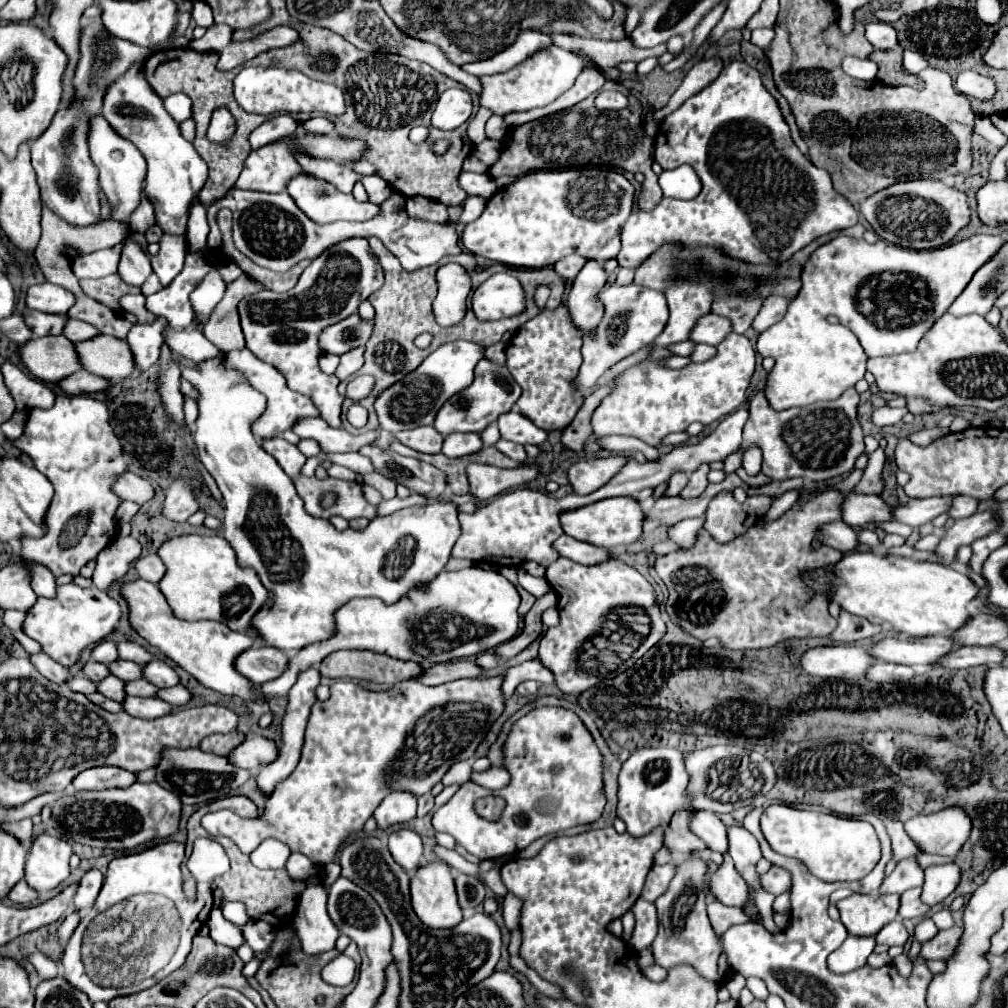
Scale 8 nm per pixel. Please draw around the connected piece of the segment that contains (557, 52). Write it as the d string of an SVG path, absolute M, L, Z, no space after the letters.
M549 47L533 57L529 57L525 63L513 67L507 73L483 77L483 93L481 93L481 107L491 109L495 115L507 115L511 111L529 111L535 107L545 107L553 103L561 93L565 93L573 81L579 77L581 71L585 71L591 63L587 59L581 59L575 53L569 53L559 47Z

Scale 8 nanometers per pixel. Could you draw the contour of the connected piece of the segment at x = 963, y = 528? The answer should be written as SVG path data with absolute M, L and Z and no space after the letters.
M989 511L975 513L975 515L967 517L967 519L955 521L955 525L949 527L943 533L943 537L941 537L941 541L939 541L937 549L935 549L935 559L933 561L947 563L947 565L955 563L959 547L973 543L975 539L983 537L985 533L989 533L993 529L995 529L995 519L991 517Z

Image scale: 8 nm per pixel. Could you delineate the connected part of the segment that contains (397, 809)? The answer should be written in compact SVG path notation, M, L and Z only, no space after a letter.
M393 791L375 809L373 817L377 821L377 829L391 829L395 825L411 821L415 817L415 811L417 811L415 795L407 791Z

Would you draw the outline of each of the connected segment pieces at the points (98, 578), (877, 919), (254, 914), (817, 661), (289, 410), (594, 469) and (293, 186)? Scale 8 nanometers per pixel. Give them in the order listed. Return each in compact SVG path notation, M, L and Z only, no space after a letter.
M119 537L115 543L105 547L97 557L97 567L93 573L93 583L101 591L109 591L113 583L119 583L131 563L141 555L141 543L133 537Z
M853 893L847 899L841 899L837 903L839 913L841 913L841 921L847 927L847 931L851 935L877 935L879 929L883 929L887 923L891 923L897 917L897 909L899 909L899 895L861 895L861 893Z
M217 837L217 841L223 845L225 853L231 859L231 871L213 879L213 885L217 889L223 891L225 901L241 901L247 907L247 913L251 919L264 920L274 929L278 927L278 923L291 922L293 919L297 897L303 893L305 889L305 881L295 881L287 875L285 869L279 871L263 871L251 865L249 855L241 853L239 847L227 839L227 837Z
M855 645L815 647L801 657L803 671L825 679L859 679L873 663L875 657Z
M241 349L241 351L231 351L229 353L229 363L247 377L247 381L257 389L261 391L265 397L267 397L267 409L263 413L263 417L259 417L259 421L253 425L253 435L257 441L265 441L265 439L271 439L271 437L277 437L281 435L283 431L287 429L293 429L293 425L299 421L299 419L307 419L307 417L319 417L319 411L317 407L311 403L309 397L297 393L297 391L291 391L287 387L287 381L285 377L271 365L259 361L249 349Z
M585 457L569 467L567 479L577 495L587 495L603 487L625 463L625 457Z
M305 173L295 175L295 179L287 183L287 193L315 223L367 221L379 215L379 205L361 205L353 195L345 195L331 183L323 179L311 179Z

